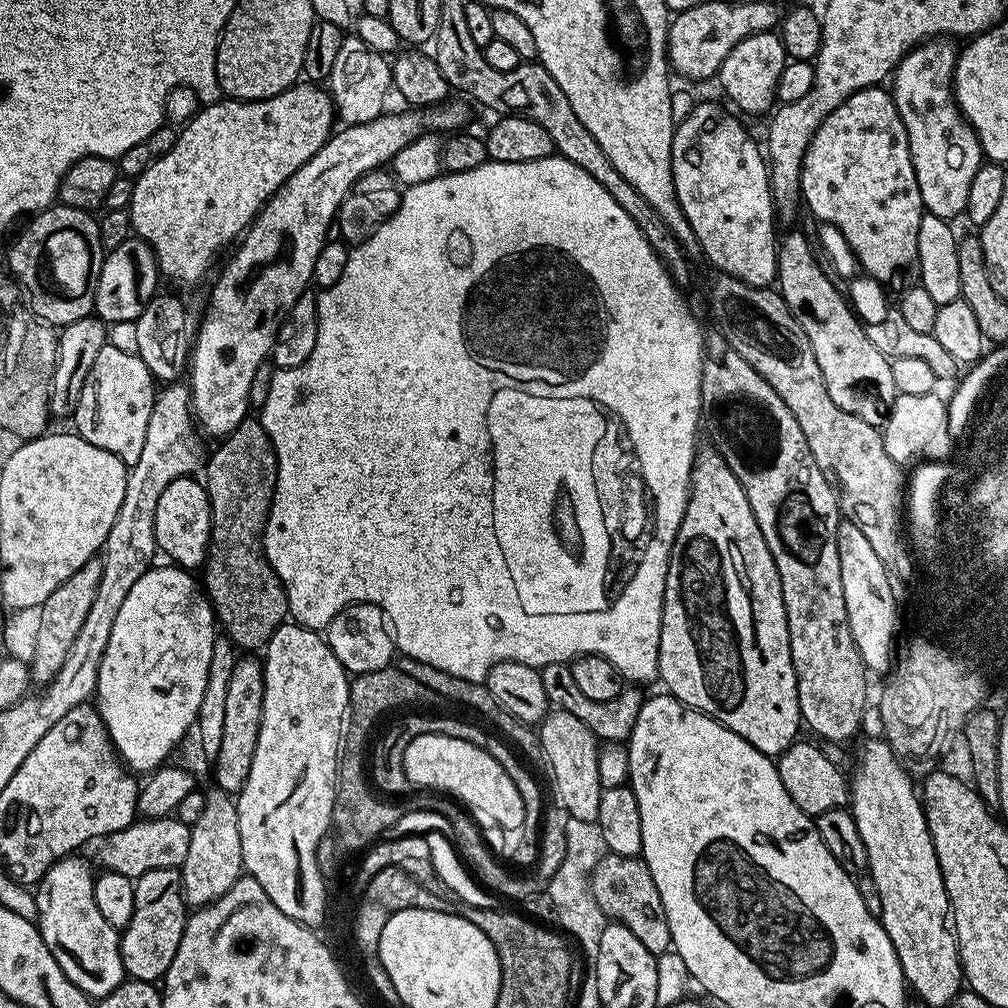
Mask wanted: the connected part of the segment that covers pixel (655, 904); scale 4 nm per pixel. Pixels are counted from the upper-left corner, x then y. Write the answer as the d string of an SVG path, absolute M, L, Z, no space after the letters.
M607 854L592 872L591 891L593 898L609 921L625 926L633 932L634 938L646 946L655 957L660 957L672 948L672 935L658 894L654 878L640 856L613 856Z

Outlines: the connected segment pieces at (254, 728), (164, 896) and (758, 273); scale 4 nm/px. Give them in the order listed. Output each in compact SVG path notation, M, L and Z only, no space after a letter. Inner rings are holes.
M237 659L233 674L230 676L229 689L226 699L226 718L223 719L222 746L214 761L216 767L215 787L229 794L239 793L240 788L246 782L246 774L250 774L250 762L254 758L254 746L260 729L260 714L262 712L262 698L264 697L264 670L259 659Z
M180 869L150 870L135 877L132 893L134 910L120 938L122 966L131 979L156 982L164 977L166 970L170 970L170 962L174 962L174 954L178 954L178 946L190 915L180 881Z
M697 103L685 120L676 124L676 133L672 135L672 177L674 178L674 190L680 203L681 210L686 214L690 226L696 235L696 241L700 243L700 251L703 259L708 259L717 269L717 273L738 278L741 284L748 284L752 288L772 288L777 283L776 254L778 251L778 235L776 236L776 224L778 217L775 208L772 207L772 187L768 185L768 162L765 153L752 141L752 136L740 125L739 115L731 116L724 108L716 104Z

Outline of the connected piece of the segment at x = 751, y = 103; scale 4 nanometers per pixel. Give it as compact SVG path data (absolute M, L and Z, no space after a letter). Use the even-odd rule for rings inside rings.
M772 30L759 32L738 42L738 46L734 46L730 54L726 54L718 73L718 81L720 80L721 86L724 87L725 94L741 108L741 113L749 112L750 115L756 116L759 112L767 113L773 107L778 78L785 63L786 53L781 37Z

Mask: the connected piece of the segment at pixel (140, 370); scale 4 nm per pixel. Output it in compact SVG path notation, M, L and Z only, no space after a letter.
M110 343L104 344L102 350L98 350L98 358L94 358L86 374L86 382L80 388L74 413L75 431L86 442L102 450L110 450L110 454L131 466L138 462L142 454L146 426L150 426L150 414L154 410L157 395L157 381L140 356L135 352L118 350Z

